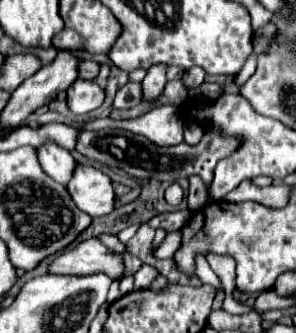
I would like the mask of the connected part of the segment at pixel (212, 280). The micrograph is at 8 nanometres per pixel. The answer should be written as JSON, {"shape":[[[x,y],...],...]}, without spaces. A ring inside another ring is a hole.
{"shape":[[[197,255],[195,257],[195,265],[195,273],[198,276],[198,278],[200,278],[203,284],[210,284],[214,286],[216,289],[224,290],[222,288],[222,284],[219,278],[210,268],[210,265],[208,264],[206,258],[203,255]]]}

